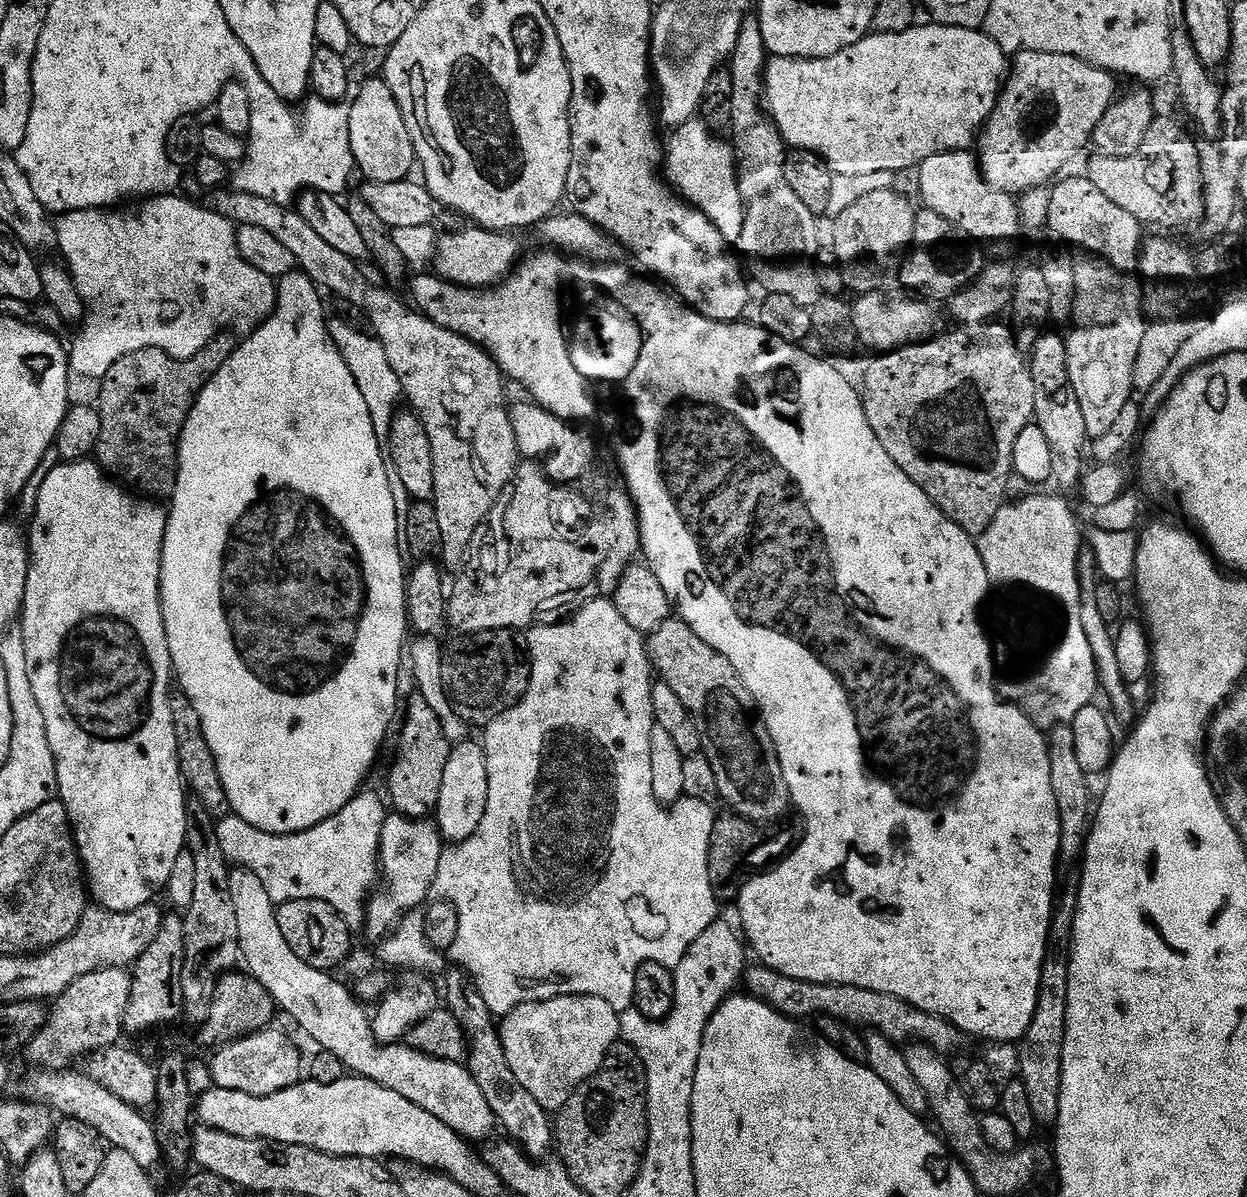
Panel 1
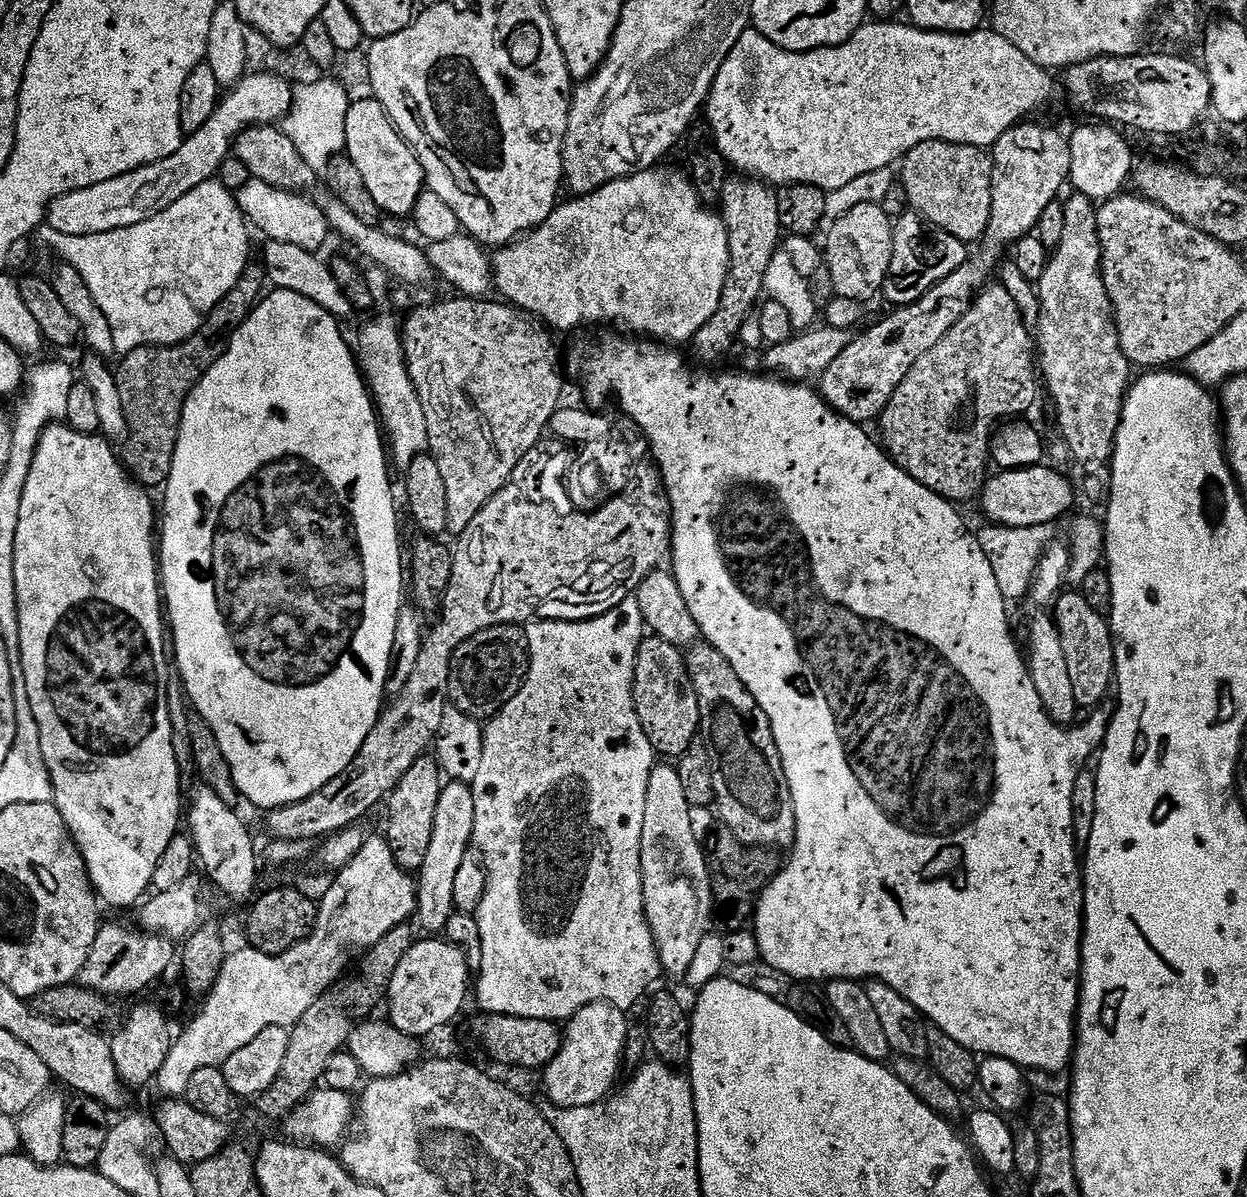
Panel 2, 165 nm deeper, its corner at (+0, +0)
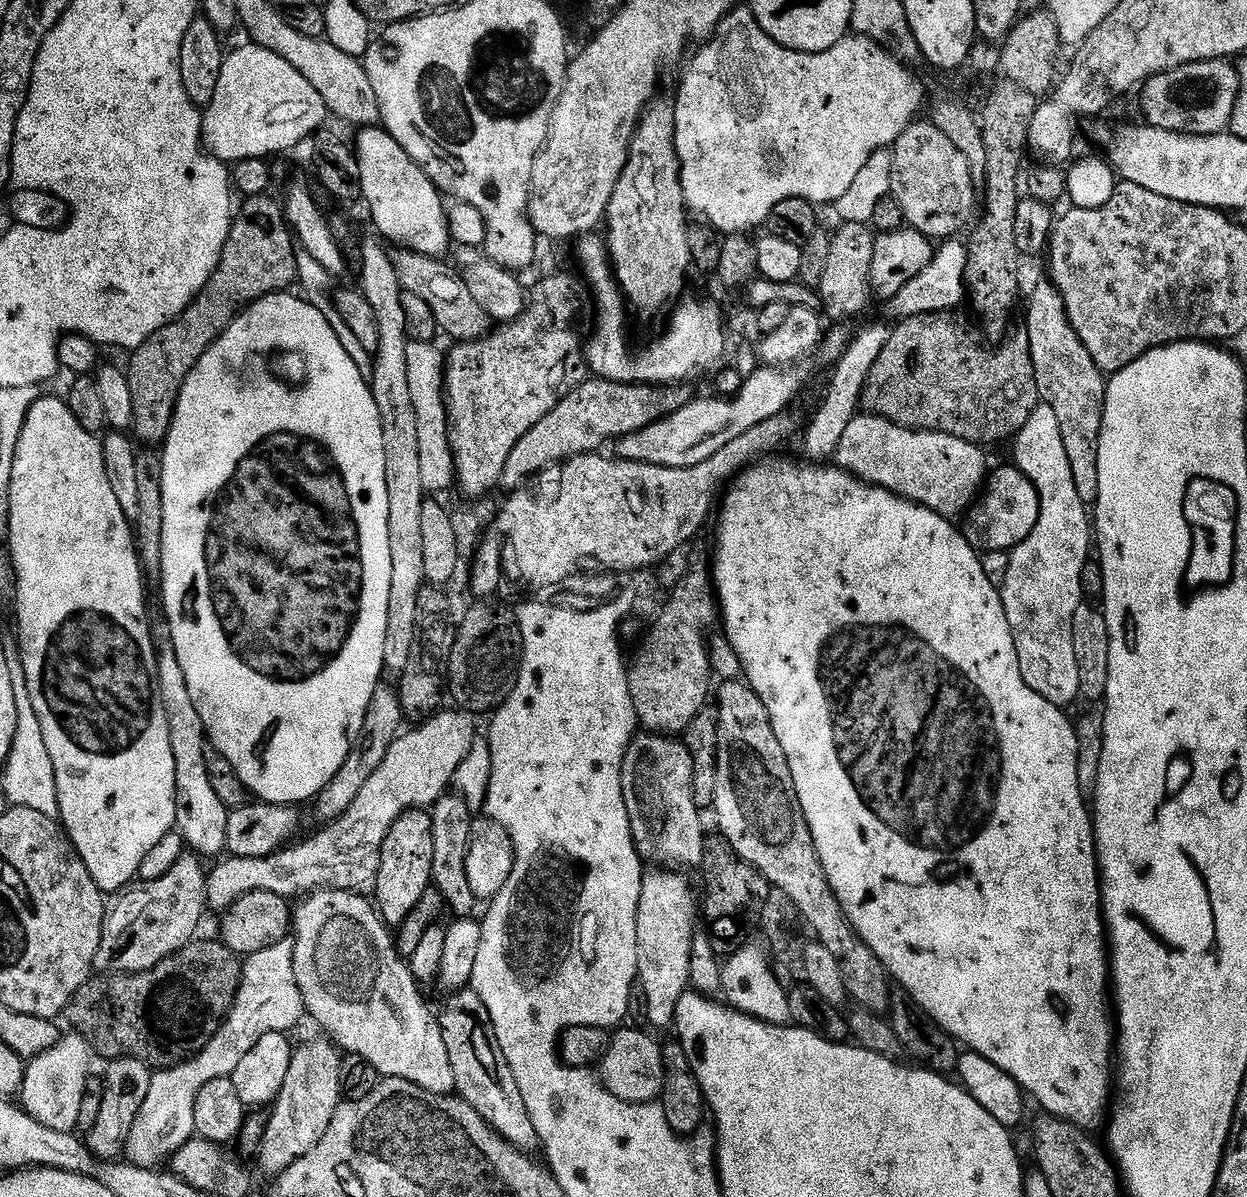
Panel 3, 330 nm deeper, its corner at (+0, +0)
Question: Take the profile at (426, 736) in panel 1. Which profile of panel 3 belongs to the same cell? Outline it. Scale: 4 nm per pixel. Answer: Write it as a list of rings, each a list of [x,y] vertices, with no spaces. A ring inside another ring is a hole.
[[[428,810],[404,812],[390,826],[386,842],[380,851],[380,865],[374,881],[376,896],[374,903],[381,920],[389,926],[398,926],[406,922],[406,914],[418,906],[422,894],[432,884],[432,867],[434,866],[434,834],[432,833],[432,814]]]

